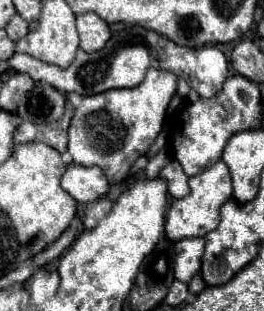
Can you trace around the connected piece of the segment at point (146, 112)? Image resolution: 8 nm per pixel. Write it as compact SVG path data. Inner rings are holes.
M149 66L141 84L133 88L113 88L101 94L83 96L75 108L69 128L69 154L75 164L99 166L109 184L117 184L129 166L145 154L163 126L165 110L177 94L179 76L173 70L159 70Z

